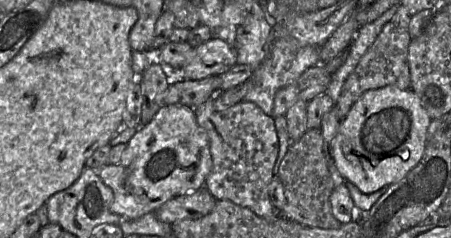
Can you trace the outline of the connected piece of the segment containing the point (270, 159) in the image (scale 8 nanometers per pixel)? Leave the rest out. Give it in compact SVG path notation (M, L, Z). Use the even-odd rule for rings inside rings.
M215 96L195 107L196 121L208 134L213 167L205 180L205 187L216 200L228 200L241 207L246 207L259 217L277 220L278 211L269 198L268 186L274 174L273 167L277 160L279 141L274 118L266 115L255 103L242 100L224 110L215 107Z

